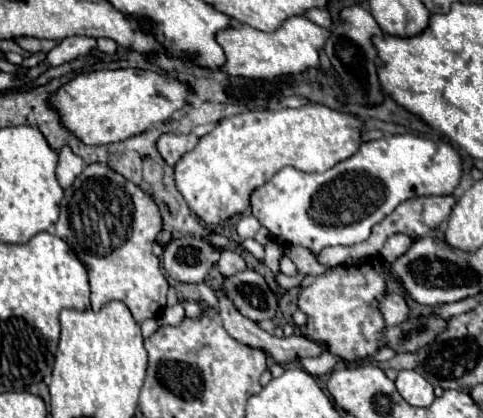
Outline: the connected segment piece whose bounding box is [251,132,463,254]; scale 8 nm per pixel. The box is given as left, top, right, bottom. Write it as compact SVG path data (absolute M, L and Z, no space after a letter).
M410 132L395 134L391 136L391 138L379 138L379 140L361 144L361 148L359 148L351 158L347 158L347 160L335 164L333 168L329 168L329 170L323 172L323 174L307 174L307 172L301 172L301 170L295 170L295 168L283 168L283 170L279 170L269 182L265 182L261 188L257 188L257 190L253 192L253 196L251 196L251 210L253 210L253 216L261 222L261 226L265 226L265 228L271 232L273 240L279 238L277 242L281 242L281 244L299 244L299 246L309 248L313 254L317 254L317 252L321 252L325 246L339 246L339 244L349 246L349 244L357 244L357 242L367 240L369 234L371 234L371 228L373 228L377 222L381 222L387 214L391 214L401 202L405 202L405 200L409 200L409 198L417 198L417 196L449 196L449 194L453 194L455 188L457 188L459 182L461 182L461 174L463 174L461 154L459 154L451 144L447 144L447 142L443 142L443 140L433 142L430 138Z

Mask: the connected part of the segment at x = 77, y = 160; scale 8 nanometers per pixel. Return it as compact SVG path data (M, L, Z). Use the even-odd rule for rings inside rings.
M64 146L63 150L59 151L56 177L63 188L69 188L73 184L73 180L83 171L85 162L81 157L69 152L68 146ZM63 150L67 150L67 152L63 152Z

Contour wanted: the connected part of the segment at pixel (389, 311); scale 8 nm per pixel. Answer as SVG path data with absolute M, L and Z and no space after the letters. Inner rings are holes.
M385 294L385 298L379 304L379 310L383 312L383 318L385 318L387 326L401 324L403 320L407 320L411 316L405 298L399 296L399 294Z

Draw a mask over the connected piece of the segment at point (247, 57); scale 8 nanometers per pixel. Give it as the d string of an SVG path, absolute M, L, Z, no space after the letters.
M293 16L287 18L275 32L261 32L247 24L231 26L217 34L217 42L225 50L227 64L223 70L231 76L245 76L245 78L279 78L287 74L299 74L313 66L319 66L319 52L325 46L325 40L331 36L329 28L317 26L315 22Z

